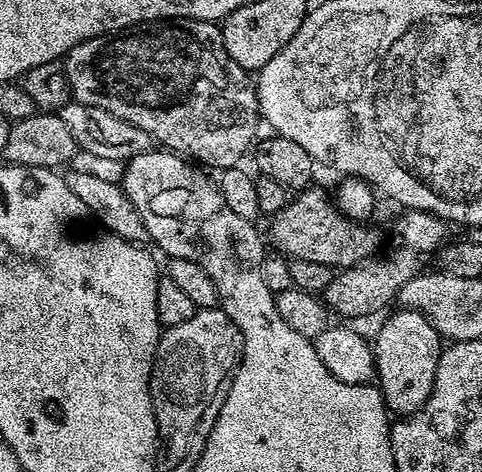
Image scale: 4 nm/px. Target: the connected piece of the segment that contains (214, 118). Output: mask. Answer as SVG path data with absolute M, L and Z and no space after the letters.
M178 18L100 34L71 48L63 65L72 101L105 109L129 121L149 134L158 147L182 155L202 167L217 166L218 171L227 170L238 165L242 161L240 158L245 153L246 157L254 145L253 133L259 123L257 91L250 75L227 56L221 28L216 22Z

